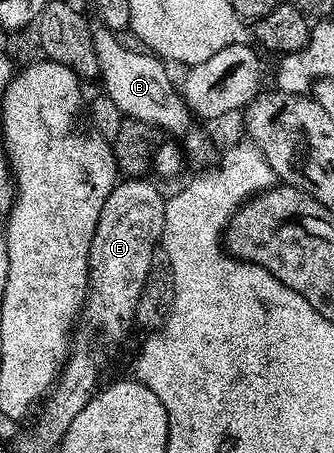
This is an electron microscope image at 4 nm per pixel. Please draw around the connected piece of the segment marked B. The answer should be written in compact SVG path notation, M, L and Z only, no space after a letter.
M106 27L93 29L94 51L100 69L99 81L103 88L113 93L118 105L130 113L136 113L138 117L161 122L172 129L190 124L190 109L182 94L176 88L173 90L173 81L165 70L166 62L148 51L136 53L135 50L128 49L120 39L122 38L116 32Z

